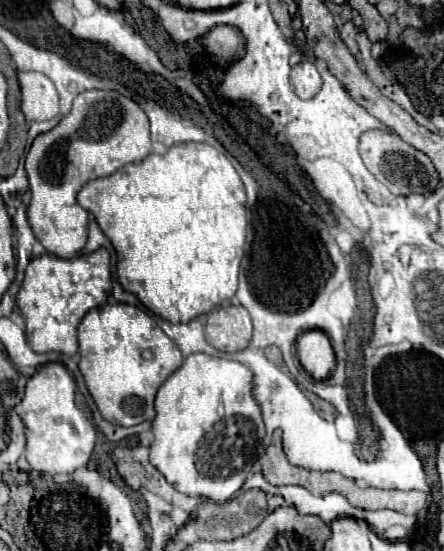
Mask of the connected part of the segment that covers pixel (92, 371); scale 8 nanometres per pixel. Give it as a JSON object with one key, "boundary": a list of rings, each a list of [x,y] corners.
{"boundary":[[[125,303],[97,306],[79,324],[79,370],[105,420],[135,426],[153,420],[153,400],[159,386],[181,364],[183,354],[159,324],[141,308]]]}

